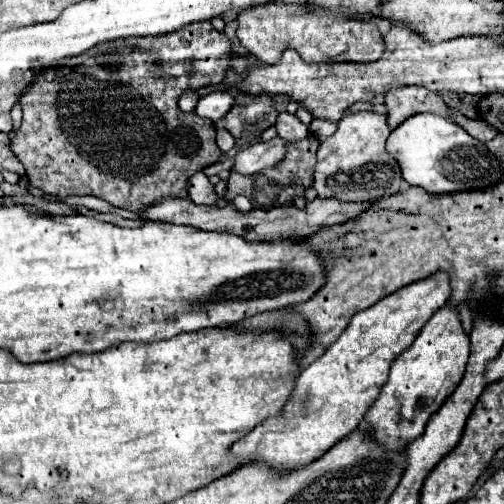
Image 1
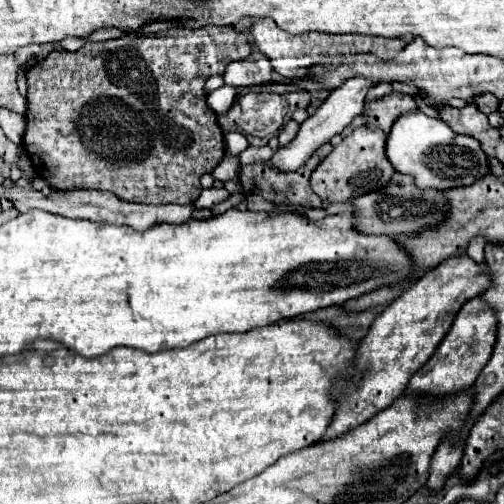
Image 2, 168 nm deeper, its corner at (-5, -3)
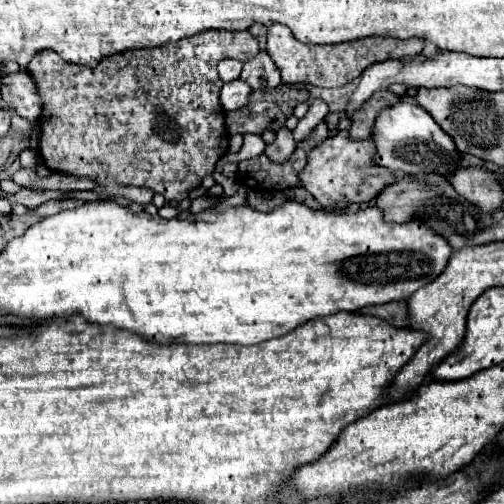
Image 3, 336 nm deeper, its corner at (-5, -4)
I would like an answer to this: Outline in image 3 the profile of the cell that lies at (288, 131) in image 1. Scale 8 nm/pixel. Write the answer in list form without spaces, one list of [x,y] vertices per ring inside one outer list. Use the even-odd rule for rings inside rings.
[[[280,128],[280,130],[276,132],[274,144],[270,146],[270,154],[272,154],[274,158],[288,158],[288,156],[294,152],[294,148],[296,148],[296,144],[294,144],[294,140],[292,140],[292,132],[290,132],[288,128]]]

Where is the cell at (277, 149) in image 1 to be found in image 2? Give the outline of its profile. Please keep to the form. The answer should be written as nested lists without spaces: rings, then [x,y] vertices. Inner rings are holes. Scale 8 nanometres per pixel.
[[[352,77],[348,81],[344,81],[340,87],[336,87],[330,97],[318,107],[318,111],[308,117],[302,125],[300,125],[300,131],[298,135],[294,137],[294,141],[286,147],[282,147],[272,159],[270,159],[270,165],[276,165],[280,171],[296,171],[300,165],[304,165],[304,161],[324,143],[328,143],[336,133],[342,133],[344,127],[350,125],[350,121],[362,113],[364,109],[364,99],[366,99],[366,93],[368,89],[372,87],[374,83],[370,79],[364,79],[364,77]]]

